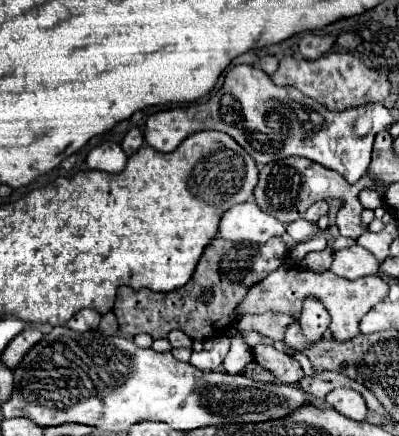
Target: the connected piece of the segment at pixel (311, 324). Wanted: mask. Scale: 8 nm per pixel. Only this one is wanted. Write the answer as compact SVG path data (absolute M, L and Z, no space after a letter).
M306 299L304 309L302 309L302 317L300 317L298 323L302 327L302 333L304 333L306 341L312 345L312 343L316 343L324 337L324 333L328 329L328 323L330 323L330 315L320 301Z

